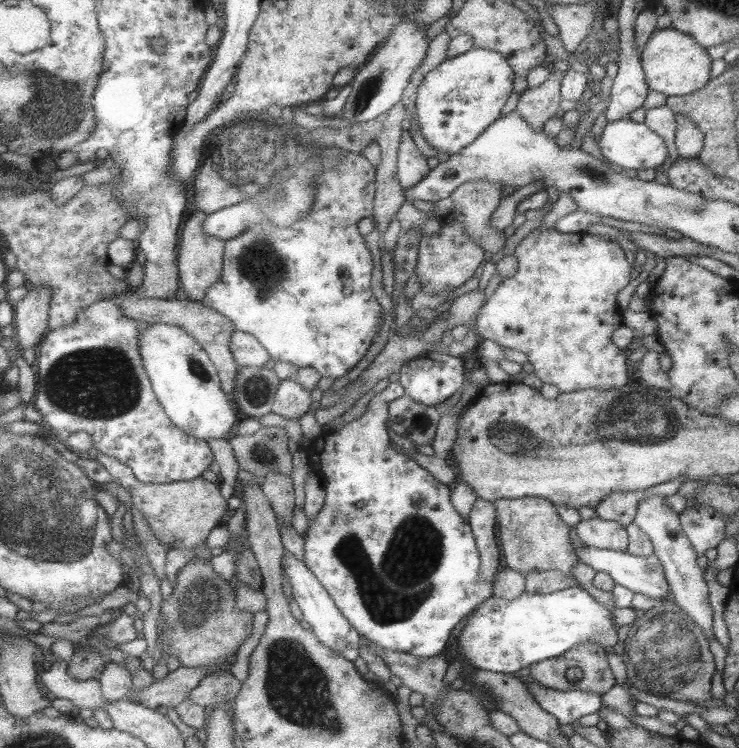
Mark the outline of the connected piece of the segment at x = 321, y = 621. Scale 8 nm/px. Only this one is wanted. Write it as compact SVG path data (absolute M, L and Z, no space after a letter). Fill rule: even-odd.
M288 552L285 557L285 574L293 587L294 597L305 612L305 620L316 631L320 640L350 660L356 660L360 656L363 636L352 626L351 620L342 612L336 599L324 586L319 576L298 556Z

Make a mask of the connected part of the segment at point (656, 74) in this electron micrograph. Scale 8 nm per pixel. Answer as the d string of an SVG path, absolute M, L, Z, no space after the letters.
M673 26L656 29L644 45L641 64L650 90L670 96L682 96L696 92L710 79L713 59L705 47L692 36L676 30Z

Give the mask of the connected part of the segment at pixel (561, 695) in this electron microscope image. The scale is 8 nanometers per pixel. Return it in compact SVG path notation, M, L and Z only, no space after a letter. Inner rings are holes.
M530 682L526 685L533 699L569 731L570 724L602 708L602 694L578 690L560 691Z

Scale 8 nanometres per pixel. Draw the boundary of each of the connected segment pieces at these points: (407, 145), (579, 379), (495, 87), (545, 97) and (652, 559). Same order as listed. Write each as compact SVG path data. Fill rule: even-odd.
M404 131L397 154L397 176L404 190L418 184L431 171L427 157L412 141L411 132Z
M540 226L530 233L520 242L516 247L515 254L518 259L518 270L516 273L502 281L494 294L486 301L482 306L479 315L475 318L477 334L484 339L490 339L504 346L506 349L511 348L524 352L528 357L528 362L534 367L536 376L540 378L543 383L550 383L560 389L561 393L576 392L580 390L586 390L588 388L594 389L612 389L622 388L628 380L628 370L626 369L626 352L625 349L620 349L612 343L612 332L623 325L623 313L622 309L618 307L618 294L620 290L625 286L628 286L630 282L630 270L632 266L626 259L625 250L623 250L618 243L608 241L602 236L594 236L589 232L576 232L576 233L563 233L558 232L555 228L547 228L547 226Z
M472 48L464 55L448 57L438 67L428 72L420 83L416 95L416 116L419 129L431 148L435 148L441 159L458 154L473 140L476 140L498 117L506 101L513 93L516 76L512 67L500 52L485 50L485 48Z
M554 72L539 86L526 89L520 96L517 111L536 130L543 130L543 124L556 116L561 101L561 80L566 72Z
M594 547L576 548L576 557L582 564L588 564L594 568L595 572L607 572L612 577L615 584L625 586L633 592L641 592L650 597L653 597L656 602L664 597L672 597L665 577L664 567L661 565L660 559L654 554L652 556L633 556L626 552L618 552L610 549L598 549Z

